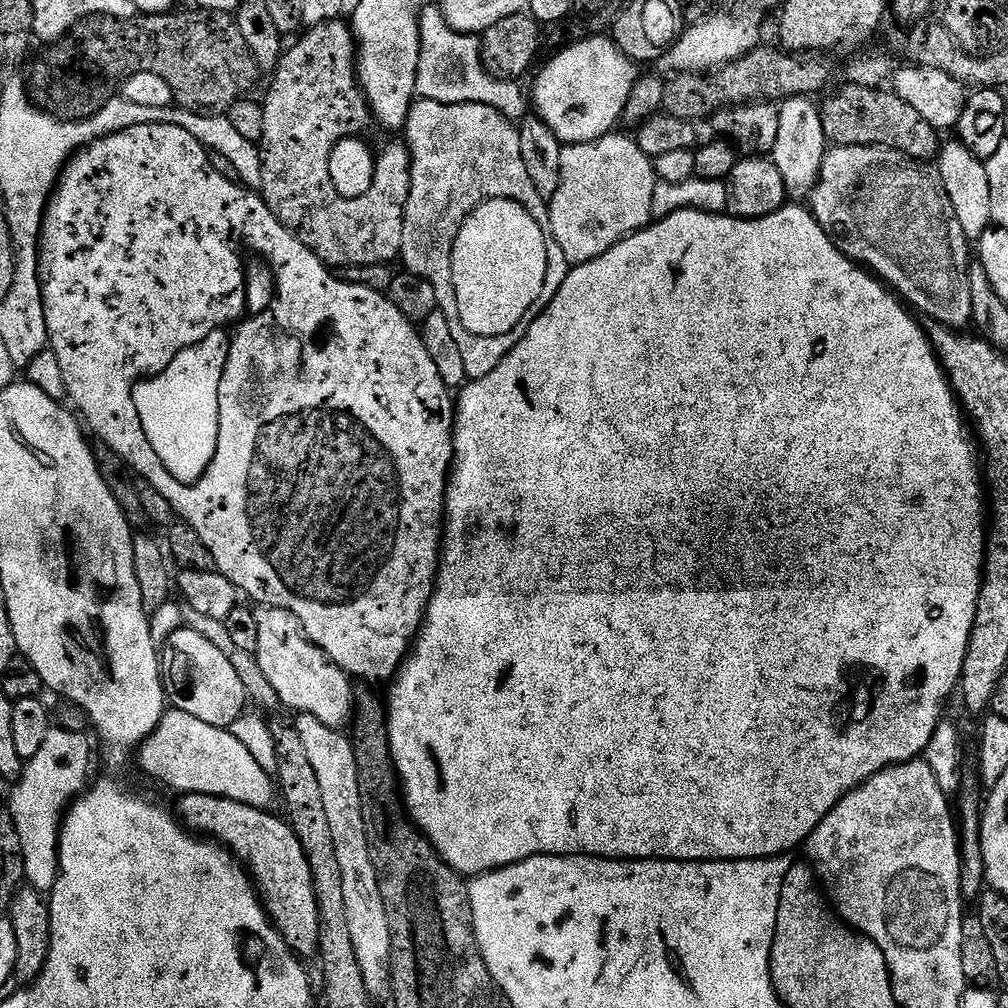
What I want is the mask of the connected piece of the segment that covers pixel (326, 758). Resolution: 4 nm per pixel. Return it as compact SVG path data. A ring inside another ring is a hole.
M297 715L294 727L302 738L307 757L314 766L319 789L322 790L323 807L330 822L334 840L335 857L342 874L343 901L346 904L347 925L350 928L354 955L362 970L362 982L374 998L390 984L392 947L390 946L390 922L386 918L386 906L382 906L382 890L378 886L378 874L374 862L370 862L370 846L366 842L366 822L362 822L362 798L358 798L358 762L354 758L352 741L338 728L331 728L318 718Z

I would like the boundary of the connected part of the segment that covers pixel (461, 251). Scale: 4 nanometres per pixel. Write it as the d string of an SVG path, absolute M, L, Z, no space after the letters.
M489 198L468 215L454 242L452 268L459 317L470 334L501 336L516 332L519 324L523 325L529 319L528 311L539 302L544 283L548 280L548 244L550 248L545 225L513 200Z

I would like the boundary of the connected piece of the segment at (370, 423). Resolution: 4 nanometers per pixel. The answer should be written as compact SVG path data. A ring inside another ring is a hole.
M139 124L130 126L121 132L115 132L112 136L101 136L86 148L81 148L71 160L64 166L64 171L60 173L59 180L56 181L56 190L52 194L52 199L48 202L48 209L44 211L44 225L40 231L40 274L44 285L44 309L46 310L46 326L48 327L48 343L50 350L58 358L58 363L62 365L62 378L66 378L67 399L76 403L75 411L82 417L83 423L97 437L99 443L110 446L114 454L123 458L125 464L137 477L149 480L154 487L174 506L177 517L183 523L189 524L195 532L202 538L202 542L208 544L210 554L216 559L215 571L221 572L229 582L232 583L241 593L244 592L252 600L257 600L257 605L265 608L285 608L294 614L294 618L300 620L300 625L304 627L304 632L312 639L321 650L324 651L336 665L348 673L349 677L355 678L360 682L370 682L366 680L385 680L391 681L396 673L400 671L401 664L404 663L405 656L408 655L417 632L420 631L421 624L424 623L424 614L428 610L428 603L432 597L432 589L436 586L436 574L440 570L440 557L442 555L442 537L444 534L444 498L448 495L448 478L452 471L452 429L456 427L456 414L454 411L454 396L450 389L442 382L442 374L438 374L438 366L434 366L434 358L424 350L424 337L416 332L415 327L410 326L410 321L404 317L402 310L394 306L394 302L387 295L370 290L366 286L357 284L347 284L342 282L339 275L324 261L316 257L304 243L299 240L290 229L278 219L268 208L268 203L264 201L263 195L249 190L245 185L231 180L224 176L223 171L212 165L213 157L209 149L194 138L186 130L182 130L176 124ZM236 240L241 240L248 248L253 248L256 252L261 252L266 259L272 260L272 272L274 283L280 288L280 297L269 303L269 308L265 312L260 312L255 316L249 315L248 328L240 332L240 340L236 340L236 348L232 348L232 364L228 364L228 376L224 376L224 388L220 388L220 404L228 404L228 408L220 408L220 452L216 452L216 432L208 432L204 424L180 424L180 404L184 404L184 392L180 392L180 380L176 384L168 384L168 388L132 388L132 380L140 380L144 372L156 372L156 368L164 368L164 348L184 348L188 340L196 340L196 304L200 304L200 312L204 312L204 304L240 304L240 268L246 263L245 257L240 256L240 248L236 245Z

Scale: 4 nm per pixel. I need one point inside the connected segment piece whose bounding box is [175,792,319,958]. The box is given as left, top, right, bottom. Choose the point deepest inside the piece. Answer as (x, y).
(266, 845)

